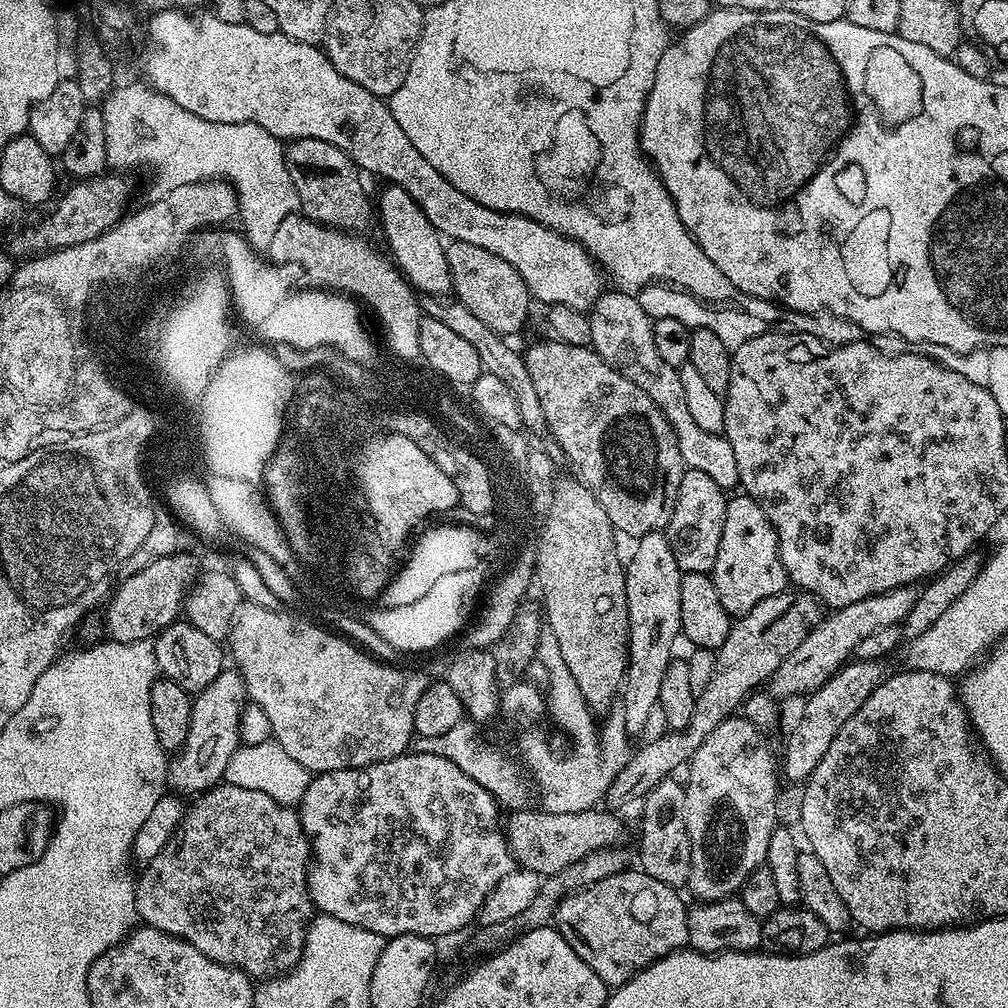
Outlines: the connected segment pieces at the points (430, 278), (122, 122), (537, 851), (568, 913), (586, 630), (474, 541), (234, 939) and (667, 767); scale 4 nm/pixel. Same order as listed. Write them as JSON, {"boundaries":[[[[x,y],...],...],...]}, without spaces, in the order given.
{"boundaries":[[[[385,183],[380,192],[380,208],[378,204],[378,224],[384,227],[384,236],[388,239],[387,251],[397,268],[400,269],[405,281],[420,291],[424,296],[444,298],[452,292],[450,266],[444,253],[446,244],[434,226],[430,226],[430,218],[422,214],[422,210],[402,190],[402,186]]],[[[139,83],[128,84],[125,88],[116,86],[102,101],[104,121],[106,122],[106,154],[108,155],[109,165],[115,166],[117,164],[120,167],[117,169],[120,170],[128,170],[124,168],[149,168],[152,171],[153,193],[156,194],[169,192],[178,186],[200,184],[203,180],[218,180],[231,184],[236,189],[239,223],[247,222],[248,224],[248,229],[243,231],[243,235],[247,235],[252,232],[252,228],[256,228],[256,240],[260,240],[260,232],[272,232],[272,228],[278,230],[278,226],[282,226],[282,222],[286,217],[293,215],[297,211],[300,199],[294,190],[294,182],[290,182],[290,170],[286,170],[286,162],[284,161],[285,145],[277,140],[275,136],[272,136],[266,130],[262,130],[262,126],[257,124],[223,124],[222,122],[210,122],[206,118],[198,118],[198,114],[190,114],[190,110],[182,110],[182,106],[178,106],[178,102],[174,102],[168,96],[157,92],[155,88],[147,83]]],[[[599,807],[582,810],[578,814],[554,814],[543,810],[536,812],[507,813],[502,824],[504,837],[508,840],[508,850],[513,861],[526,870],[534,870],[541,878],[553,876],[566,866],[574,866],[582,858],[604,848],[619,845],[624,824],[612,810],[600,812]]],[[[631,870],[615,872],[610,878],[602,878],[602,882],[591,884],[588,888],[581,888],[579,892],[571,892],[556,907],[554,927],[557,932],[562,934],[562,938],[566,938],[566,942],[570,942],[574,954],[578,954],[578,958],[582,958],[582,962],[586,962],[586,966],[590,966],[590,970],[594,970],[594,974],[598,974],[598,978],[602,978],[604,984],[619,986],[628,980],[634,979],[643,968],[649,968],[654,961],[660,960],[663,956],[670,955],[671,952],[683,949],[688,944],[688,908],[680,895],[681,893],[677,889],[658,882],[658,878],[650,878],[650,874],[645,872],[639,870],[633,870],[633,872]]],[[[557,479],[553,490],[553,501],[550,503],[552,515],[544,531],[538,565],[540,574],[535,578],[535,583],[544,595],[542,607],[546,626],[554,630],[554,638],[558,638],[558,650],[562,650],[566,666],[570,666],[570,674],[574,674],[574,682],[578,682],[582,698],[593,713],[601,714],[611,706],[615,696],[617,699],[628,670],[628,603],[624,585],[626,568],[622,556],[620,560],[616,553],[618,536],[610,518],[606,518],[606,510],[602,510],[598,498],[594,498],[583,482],[571,479]]],[[[463,524],[430,529],[416,544],[406,564],[385,585],[381,605],[386,608],[405,606],[424,597],[437,579],[468,568],[483,565],[485,558],[495,555],[492,542],[478,528]]],[[[221,782],[206,792],[199,793],[193,804],[187,805],[180,825],[166,842],[166,846],[149,864],[143,865],[141,876],[136,880],[136,915],[149,928],[157,928],[180,940],[190,942],[194,950],[202,950],[206,958],[219,964],[228,964],[232,968],[241,968],[247,976],[253,978],[271,978],[289,972],[300,961],[304,949],[304,939],[308,933],[309,921],[314,915],[314,905],[308,893],[308,870],[313,859],[312,846],[300,821],[300,813],[295,807],[280,804],[270,794],[262,790],[246,790],[246,786],[234,786]]],[[[785,590],[739,615],[732,624],[730,634],[718,648],[714,671],[704,690],[697,693],[693,717],[685,729],[675,729],[642,745],[626,762],[617,769],[607,790],[605,803],[612,808],[644,795],[658,782],[673,775],[674,770],[685,767],[697,752],[698,747],[742,705],[745,697],[763,681],[769,681],[778,666],[798,648],[806,634],[823,620],[824,610],[819,600],[808,592]]]]}

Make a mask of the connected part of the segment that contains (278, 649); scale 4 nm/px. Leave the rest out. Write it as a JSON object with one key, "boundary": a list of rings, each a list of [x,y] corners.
{"boundary":[[[247,599],[240,603],[234,614],[226,644],[230,649],[231,659],[232,656],[236,659],[235,667],[248,688],[248,700],[258,705],[262,714],[266,714],[266,718],[270,722],[271,739],[279,742],[282,750],[286,750],[286,754],[290,754],[290,758],[294,758],[294,762],[306,766],[308,772],[319,774],[347,768],[361,768],[370,766],[374,762],[401,756],[404,752],[409,751],[416,731],[414,706],[418,706],[418,698],[422,698],[422,694],[427,690],[430,683],[429,677],[424,677],[420,672],[407,672],[404,668],[391,668],[394,667],[391,663],[377,659],[376,656],[369,654],[364,648],[357,646],[351,639],[345,638],[343,635],[335,636],[334,633],[327,632],[326,629],[319,628],[316,624],[307,624],[306,621],[299,620],[298,617],[291,616],[290,613],[284,612],[280,608],[267,609],[266,606],[256,605]]]}

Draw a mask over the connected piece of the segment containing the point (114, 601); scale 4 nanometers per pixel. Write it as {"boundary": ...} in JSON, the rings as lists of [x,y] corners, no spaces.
{"boundary":[[[183,550],[172,556],[160,557],[115,585],[114,591],[107,597],[108,609],[104,612],[107,639],[123,644],[133,644],[139,640],[151,641],[159,636],[163,628],[177,623],[179,616],[176,615],[181,615],[185,599],[198,579],[196,560],[188,554]]]}

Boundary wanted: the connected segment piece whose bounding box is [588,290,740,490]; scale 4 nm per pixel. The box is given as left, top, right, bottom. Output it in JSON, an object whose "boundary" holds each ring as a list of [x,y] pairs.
{"boundary":[[[619,290],[611,291],[605,291],[601,295],[588,317],[592,335],[591,347],[611,368],[618,370],[618,374],[634,382],[638,390],[650,394],[658,410],[662,410],[663,416],[671,423],[678,438],[679,453],[682,454],[687,469],[700,470],[709,475],[722,489],[735,489],[739,485],[740,475],[734,450],[722,434],[706,432],[694,422],[686,406],[686,390],[682,386],[679,371],[658,358],[658,350],[654,347],[652,317],[646,314],[646,310],[642,310],[642,306],[638,306],[638,302],[634,302],[634,298],[630,298],[630,294]]]}

